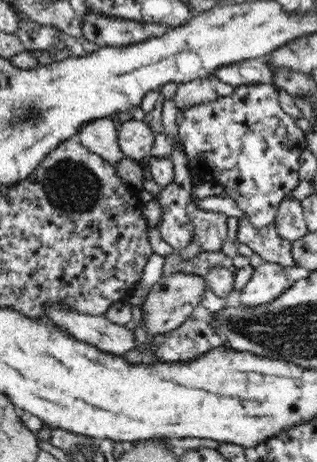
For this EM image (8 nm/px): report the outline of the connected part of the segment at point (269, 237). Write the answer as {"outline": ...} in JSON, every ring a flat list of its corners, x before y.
{"outline":[[243,216,238,219,236,241,249,246,254,254,258,254,265,262,283,267,296,265,291,252,291,242,279,236,274,222,257,228]]}

